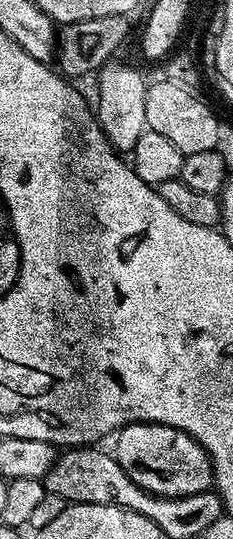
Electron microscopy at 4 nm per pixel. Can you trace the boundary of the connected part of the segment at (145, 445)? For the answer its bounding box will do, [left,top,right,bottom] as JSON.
[111,424,214,498]

